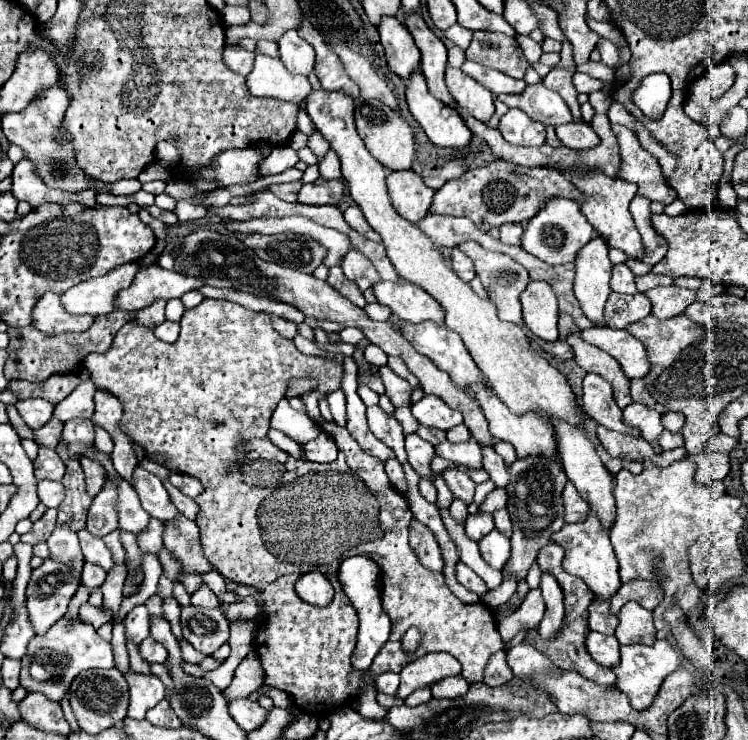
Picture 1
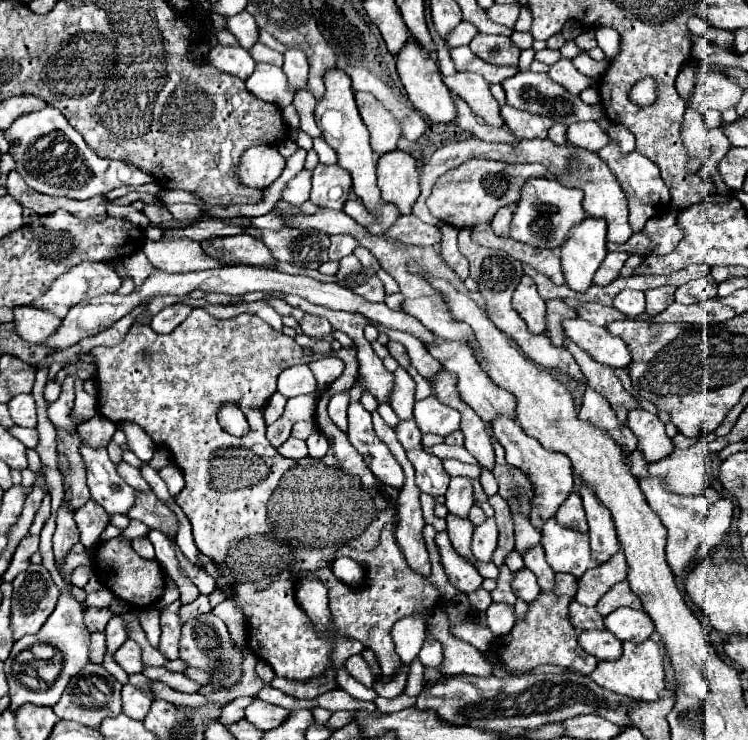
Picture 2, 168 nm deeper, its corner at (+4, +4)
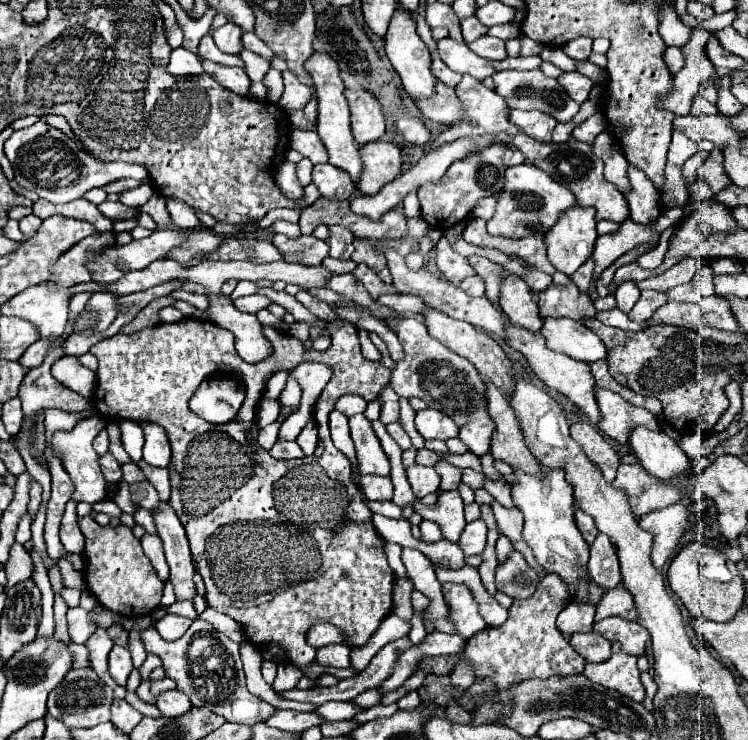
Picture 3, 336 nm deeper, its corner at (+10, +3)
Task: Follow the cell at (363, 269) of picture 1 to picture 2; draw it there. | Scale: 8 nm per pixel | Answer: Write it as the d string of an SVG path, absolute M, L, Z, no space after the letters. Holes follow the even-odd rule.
M357 247L355 251L353 251L353 255L363 263L363 267L371 267L373 271L379 271L381 267L379 267L379 263L375 261L375 257L367 251L367 249L363 249L363 247Z

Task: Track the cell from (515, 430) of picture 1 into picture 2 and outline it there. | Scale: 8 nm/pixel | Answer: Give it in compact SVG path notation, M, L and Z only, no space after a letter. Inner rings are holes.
M497 415L493 421L491 421L491 431L493 431L493 437L499 439L499 443L505 447L505 457L507 457L507 463L513 465L513 467L519 467L523 469L533 487L535 487L535 497L533 499L533 509L531 509L531 523L533 527L537 527L541 531L545 519L549 517L555 517L559 505L563 503L563 499L569 497L569 493L573 491L573 469L571 469L571 461L567 459L567 455L561 455L557 451L547 451L543 449L543 445L537 441L537 439L531 439L521 427L519 427L519 421L513 419L513 417L505 417L505 415Z

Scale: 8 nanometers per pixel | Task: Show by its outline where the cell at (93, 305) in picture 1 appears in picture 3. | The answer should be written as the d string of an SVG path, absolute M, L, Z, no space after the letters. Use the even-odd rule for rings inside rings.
M37 284L7 300L1 306L1 314L29 320L37 326L39 338L43 340L49 340L49 336L63 336L69 314L67 288Z

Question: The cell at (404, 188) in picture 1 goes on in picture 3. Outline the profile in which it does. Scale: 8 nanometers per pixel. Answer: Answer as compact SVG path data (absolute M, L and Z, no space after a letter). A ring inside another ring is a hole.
M377 140L361 146L363 172L357 180L357 188L363 194L377 194L381 186L395 180L401 174L401 152L395 144Z

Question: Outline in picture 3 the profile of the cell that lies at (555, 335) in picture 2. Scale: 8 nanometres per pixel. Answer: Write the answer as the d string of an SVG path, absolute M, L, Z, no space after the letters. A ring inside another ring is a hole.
M551 284L543 292L539 292L539 314L543 318L571 318L571 320L583 320L593 318L597 314L593 302L585 292L581 292L575 284L557 286Z

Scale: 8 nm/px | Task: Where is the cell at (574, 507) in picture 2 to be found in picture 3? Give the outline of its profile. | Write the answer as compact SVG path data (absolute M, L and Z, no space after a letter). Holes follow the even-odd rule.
M575 510L575 522L577 522L577 528L579 528L579 532L583 534L583 538L587 540L587 544L593 544L593 540L595 540L595 536L599 534L597 532L597 526L595 526L595 522L583 512L583 510Z

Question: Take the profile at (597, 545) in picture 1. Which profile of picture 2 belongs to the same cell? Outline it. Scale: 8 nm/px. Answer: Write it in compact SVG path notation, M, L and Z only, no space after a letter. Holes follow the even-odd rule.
M547 519L543 529L543 549L547 555L547 563L555 573L571 573L581 577L585 571L595 569L599 565L591 555L589 535L581 531L571 531L557 523L557 519Z

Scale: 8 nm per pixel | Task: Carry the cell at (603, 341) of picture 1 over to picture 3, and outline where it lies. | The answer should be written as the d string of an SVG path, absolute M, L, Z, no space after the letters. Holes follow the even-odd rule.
M545 318L541 334L547 340L547 348L569 354L581 362L595 362L607 358L603 342L583 324L567 318Z

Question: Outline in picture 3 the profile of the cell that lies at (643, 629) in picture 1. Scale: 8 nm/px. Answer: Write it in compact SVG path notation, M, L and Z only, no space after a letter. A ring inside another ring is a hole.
M605 618L601 622L593 624L593 632L605 636L611 642L619 642L621 650L631 656L643 656L645 654L645 642L649 640L649 632L637 624L629 622L625 618Z

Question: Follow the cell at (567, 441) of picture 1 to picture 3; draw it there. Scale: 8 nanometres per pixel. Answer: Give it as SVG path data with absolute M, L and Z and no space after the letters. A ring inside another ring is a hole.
M599 534L591 544L591 558L587 570L591 574L591 580L597 582L603 590L611 590L621 584L617 552L605 534Z

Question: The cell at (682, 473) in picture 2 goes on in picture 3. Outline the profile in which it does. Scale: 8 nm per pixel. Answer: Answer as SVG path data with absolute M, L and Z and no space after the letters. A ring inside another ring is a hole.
M621 464L613 484L617 490L623 490L627 494L635 520L641 520L641 516L681 500L679 486L673 480L661 482L641 466Z

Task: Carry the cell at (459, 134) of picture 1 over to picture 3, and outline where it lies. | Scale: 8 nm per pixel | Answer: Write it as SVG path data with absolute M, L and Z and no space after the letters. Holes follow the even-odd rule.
M397 8L397 12L393 12L393 18L391 18L387 34L385 34L385 52L387 52L393 68L401 76L403 88L407 90L407 94L411 98L433 94L433 86L435 86L437 78L431 74L431 68L429 68L431 54L429 54L427 46L423 44L423 40L417 36L415 20L413 20L413 16L409 16L409 12L405 12L405 8Z

